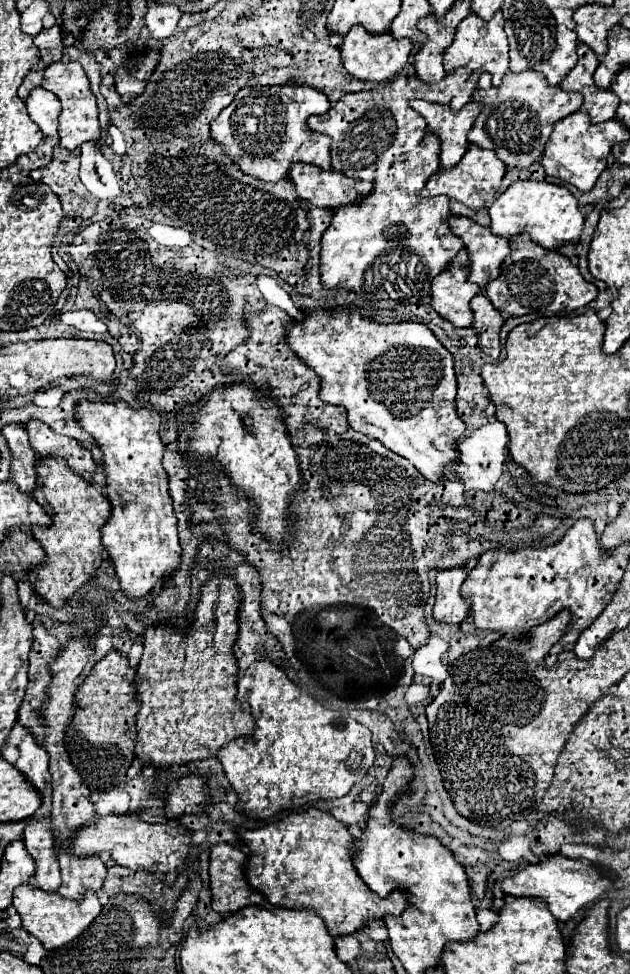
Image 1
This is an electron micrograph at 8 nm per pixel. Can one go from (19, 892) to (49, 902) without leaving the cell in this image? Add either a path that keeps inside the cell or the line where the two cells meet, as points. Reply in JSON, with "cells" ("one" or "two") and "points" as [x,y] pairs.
{"cells":"one","points":[[44,902]]}

